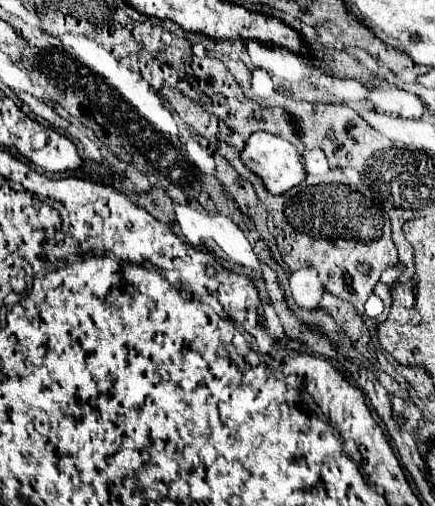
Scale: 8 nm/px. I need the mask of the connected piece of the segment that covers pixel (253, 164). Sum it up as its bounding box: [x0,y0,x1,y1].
[242,132,306,194]

